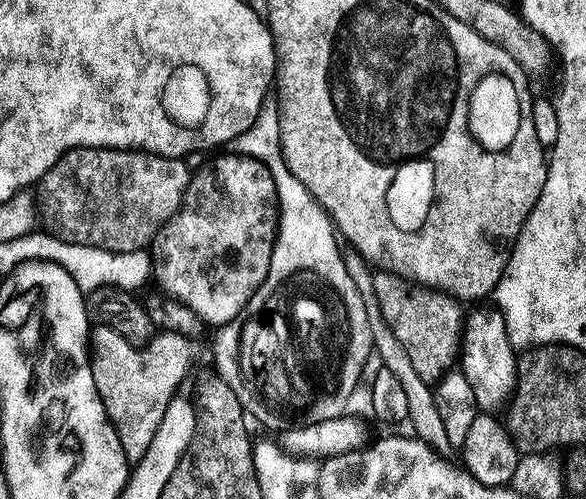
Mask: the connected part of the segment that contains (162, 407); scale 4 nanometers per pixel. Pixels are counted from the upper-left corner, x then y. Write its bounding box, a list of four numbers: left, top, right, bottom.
[90,327,178,466]

